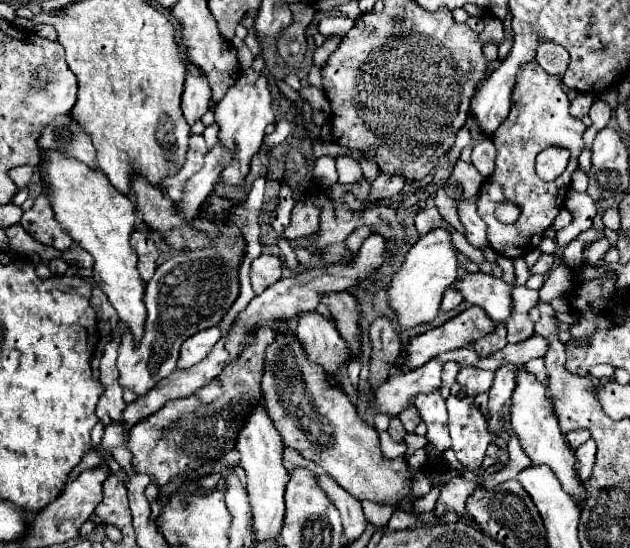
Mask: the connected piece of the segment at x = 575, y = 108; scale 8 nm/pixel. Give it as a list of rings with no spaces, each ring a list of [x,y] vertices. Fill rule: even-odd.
[[[577,93],[577,97],[571,101],[571,113],[573,113],[573,117],[587,115],[587,111],[589,111],[591,105],[593,105],[593,97],[589,93]]]

